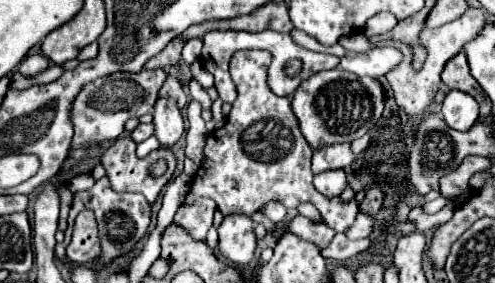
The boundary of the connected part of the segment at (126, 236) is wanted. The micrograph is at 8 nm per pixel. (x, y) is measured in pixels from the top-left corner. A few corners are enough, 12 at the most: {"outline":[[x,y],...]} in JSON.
{"outline":[[106,177],[76,193],[64,257],[74,217],[92,209],[100,229],[102,255],[110,261],[136,245],[150,225],[142,195],[116,193]]}

